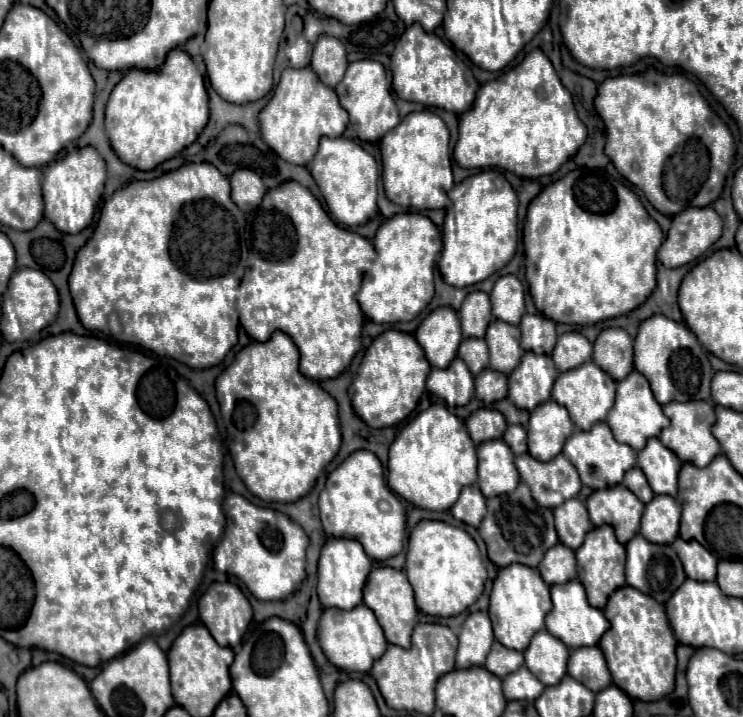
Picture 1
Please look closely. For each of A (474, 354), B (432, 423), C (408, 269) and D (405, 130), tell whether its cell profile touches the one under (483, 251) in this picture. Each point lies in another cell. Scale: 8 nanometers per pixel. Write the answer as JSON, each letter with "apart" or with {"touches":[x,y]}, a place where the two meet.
{"A":"apart","B":"apart","C":{"touches":[441,248]},"D":{"touches":[448,196]}}

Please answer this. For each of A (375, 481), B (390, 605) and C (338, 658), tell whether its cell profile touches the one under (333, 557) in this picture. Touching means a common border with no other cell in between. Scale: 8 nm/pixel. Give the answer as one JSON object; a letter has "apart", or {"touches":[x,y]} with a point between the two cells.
{"A":{"touches":[355,540]},"B":{"touches":[365,581]},"C":{"touches":[343,608]}}

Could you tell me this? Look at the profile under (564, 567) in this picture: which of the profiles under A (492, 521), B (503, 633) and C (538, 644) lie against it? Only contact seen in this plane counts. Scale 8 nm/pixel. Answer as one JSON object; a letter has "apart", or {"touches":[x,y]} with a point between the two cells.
{"A":{"touches":[546,552]},"B":{"touches":[543,577]},"C":"apart"}

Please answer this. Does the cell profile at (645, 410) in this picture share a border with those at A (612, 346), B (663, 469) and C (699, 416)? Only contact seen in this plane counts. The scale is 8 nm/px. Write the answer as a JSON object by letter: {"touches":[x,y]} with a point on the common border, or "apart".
{"A":{"touches":[624,376]},"B":{"touches":[647,441]},"C":{"touches":[667,418]}}

